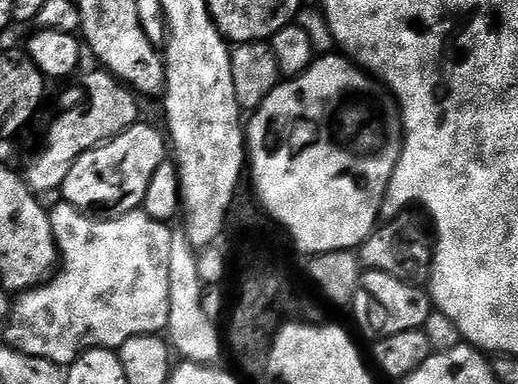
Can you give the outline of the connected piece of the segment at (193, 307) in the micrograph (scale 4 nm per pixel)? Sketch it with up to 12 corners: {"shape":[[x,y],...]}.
{"shape":[[170,241],[166,338],[189,363],[217,362],[222,331],[202,309],[198,251]]}

